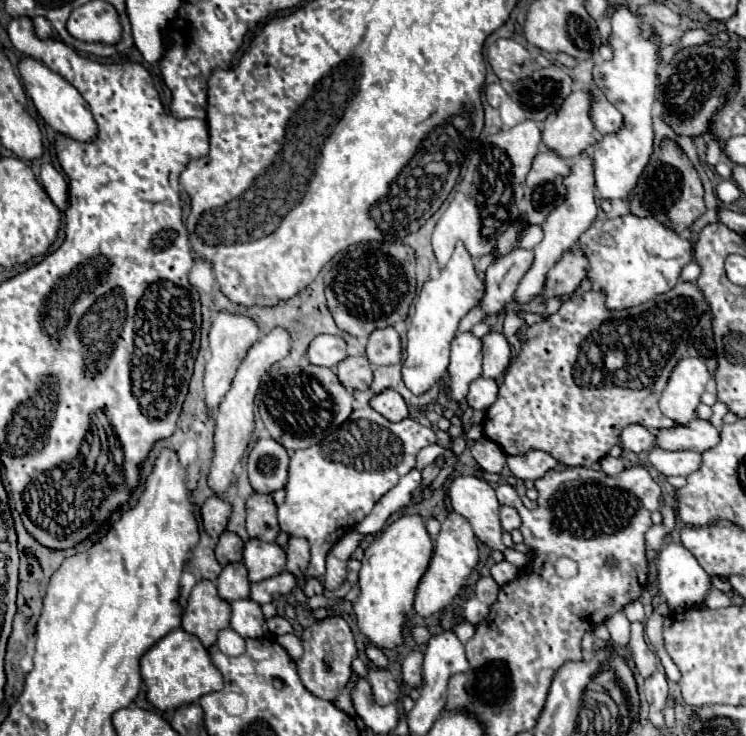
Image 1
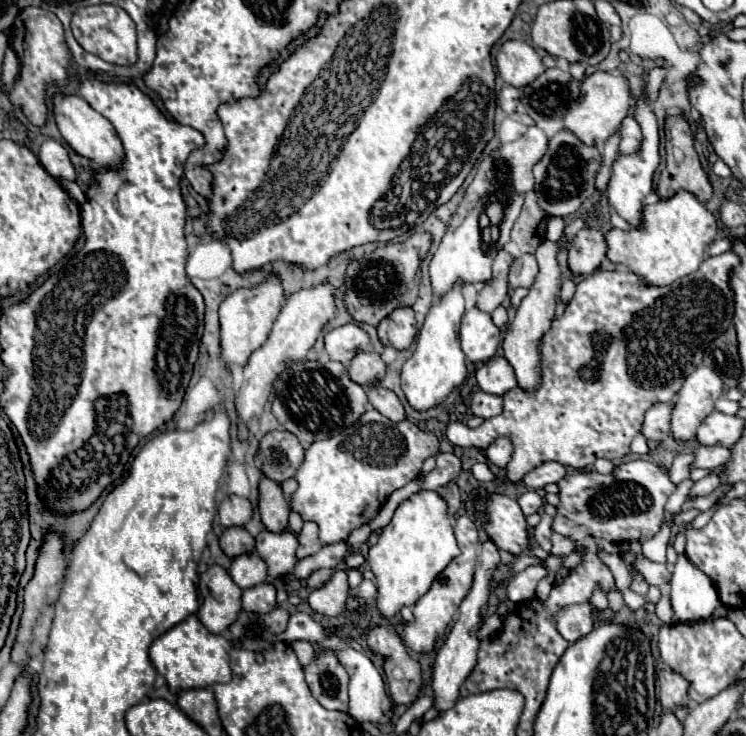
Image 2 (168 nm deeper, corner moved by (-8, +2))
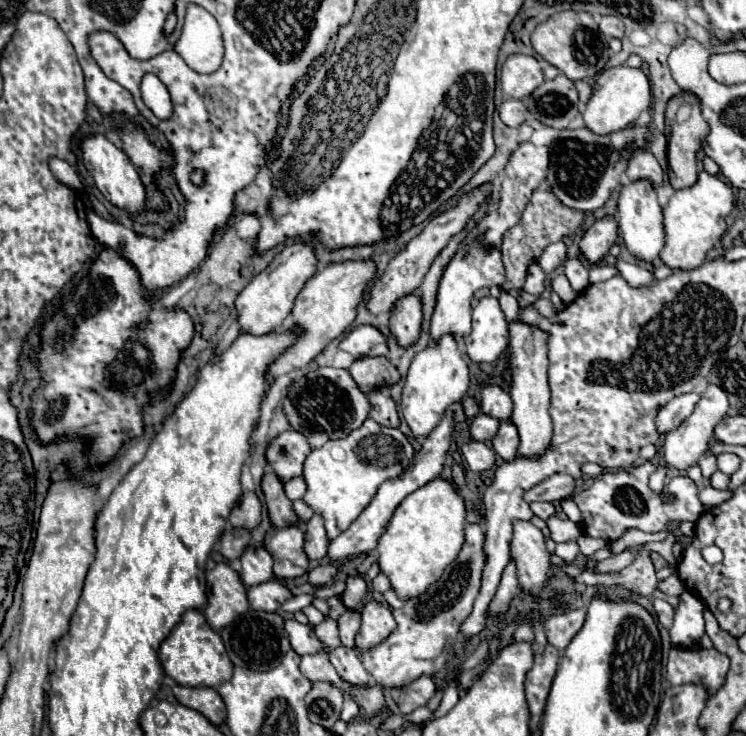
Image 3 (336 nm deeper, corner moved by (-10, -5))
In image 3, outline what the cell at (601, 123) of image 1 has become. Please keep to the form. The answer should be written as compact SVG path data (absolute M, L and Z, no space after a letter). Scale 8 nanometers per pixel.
M635 151L625 173L629 181L647 179L653 187L659 187L663 183L663 169L649 151Z

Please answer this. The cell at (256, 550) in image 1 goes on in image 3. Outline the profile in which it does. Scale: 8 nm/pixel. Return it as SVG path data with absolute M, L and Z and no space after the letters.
M271 527L265 535L265 547L275 561L275 577L291 579L303 575L309 569L309 559L303 551L303 531L299 527Z

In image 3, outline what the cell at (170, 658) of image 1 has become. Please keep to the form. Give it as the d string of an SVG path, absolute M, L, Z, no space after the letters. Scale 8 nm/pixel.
M199 609L187 611L183 615L181 623L161 643L159 659L165 673L187 687L219 687L233 675L233 663L229 661L219 633L209 627L205 615Z

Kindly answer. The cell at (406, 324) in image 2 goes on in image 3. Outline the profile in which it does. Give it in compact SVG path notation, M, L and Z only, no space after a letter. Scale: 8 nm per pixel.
M417 293L405 295L395 303L391 309L389 329L403 347L411 347L421 333L421 319L423 319L423 305L421 297Z

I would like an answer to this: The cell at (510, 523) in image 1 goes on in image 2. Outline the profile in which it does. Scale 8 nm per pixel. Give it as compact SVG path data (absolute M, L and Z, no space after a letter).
M527 490L517 502L519 502L525 516L531 516L531 514L539 512L541 506L543 506L543 498L539 494L535 494L535 490Z

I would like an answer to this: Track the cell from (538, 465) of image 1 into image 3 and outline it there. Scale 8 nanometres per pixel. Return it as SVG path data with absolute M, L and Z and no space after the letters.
M557 473L557 475L551 475L551 477L543 479L535 487L531 487L523 495L523 499L527 503L533 503L533 501L561 501L561 499L571 497L573 489L575 489L575 479L571 475Z

